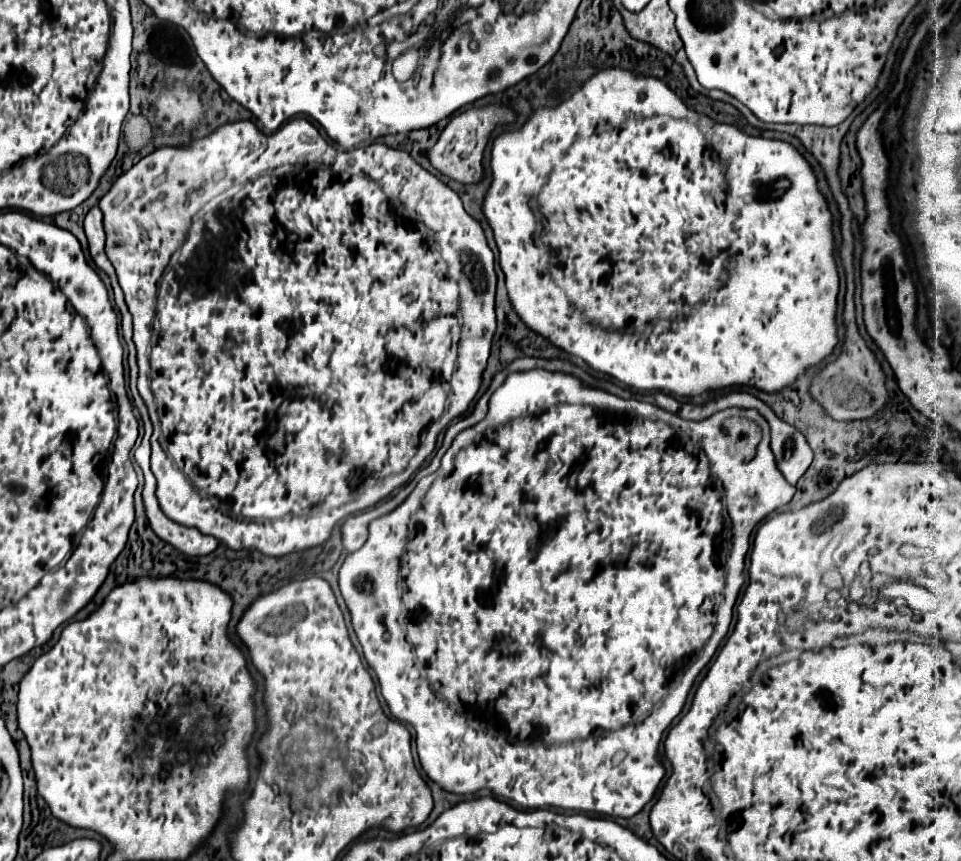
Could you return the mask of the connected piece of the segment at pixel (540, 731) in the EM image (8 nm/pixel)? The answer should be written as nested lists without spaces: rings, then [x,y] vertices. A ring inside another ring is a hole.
[[[544,369],[512,373],[492,395],[488,417],[456,435],[438,470],[424,477],[400,507],[370,523],[366,545],[346,555],[342,563],[340,591],[350,609],[363,658],[378,680],[391,716],[416,729],[420,765],[434,783],[458,795],[491,791],[492,795],[516,801],[526,809],[558,807],[628,819],[654,797],[664,777],[664,767],[658,759],[662,733],[680,715],[694,679],[730,629],[732,607],[744,583],[742,561],[750,549],[754,527],[764,517],[784,507],[794,493],[796,489],[784,481],[776,467],[770,451],[768,423],[758,411],[724,409],[704,423],[684,421],[650,403],[588,389],[566,373],[548,373]],[[726,417],[746,417],[760,425],[762,439],[758,443],[758,455],[752,461],[710,457],[710,443],[716,443],[718,429]],[[388,593],[404,593],[400,601],[404,601],[404,609],[408,611],[410,627],[400,629],[400,633],[388,633]],[[688,593],[698,593],[702,599],[684,599]],[[500,731],[514,741],[500,741]]]

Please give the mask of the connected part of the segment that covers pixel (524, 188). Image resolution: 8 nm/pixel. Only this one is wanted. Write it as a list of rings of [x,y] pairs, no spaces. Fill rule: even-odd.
[[[608,67],[588,77],[572,97],[562,99],[556,107],[544,105],[534,109],[522,127],[504,131],[494,139],[490,153],[492,183],[484,195],[482,213],[494,231],[512,309],[528,329],[548,339],[550,345],[572,357],[580,357],[594,371],[610,375],[634,389],[662,391],[678,397],[702,397],[710,391],[750,385],[766,393],[780,393],[792,387],[808,369],[832,355],[838,343],[836,311],[840,277],[834,259],[832,213],[818,189],[818,177],[792,143],[746,135],[734,125],[716,125],[714,137],[708,139],[700,127],[686,117],[694,117],[694,113],[663,81],[642,77],[642,73],[632,69]],[[550,227],[564,227],[564,241],[562,235],[552,233]],[[720,285],[722,297],[714,297]]]

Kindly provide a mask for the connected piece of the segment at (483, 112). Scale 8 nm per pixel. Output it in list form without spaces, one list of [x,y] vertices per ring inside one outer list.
[[[482,107],[482,109],[468,109],[462,115],[454,117],[446,129],[440,133],[438,143],[428,151],[432,167],[442,171],[444,175],[460,181],[460,183],[476,183],[482,177],[482,151],[488,143],[488,135],[498,123],[514,121],[514,113],[504,107]]]

